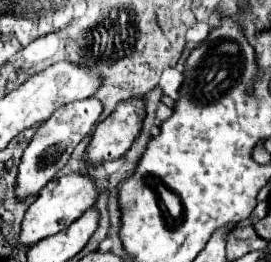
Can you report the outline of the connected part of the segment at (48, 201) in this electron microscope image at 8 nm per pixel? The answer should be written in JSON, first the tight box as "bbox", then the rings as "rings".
{"bbox":[20,173,100,245],"rings":[[[70,173],[64,177],[56,177],[52,179],[42,193],[38,193],[38,199],[28,207],[24,221],[22,221],[22,233],[20,233],[20,243],[22,245],[34,245],[44,237],[56,235],[58,231],[66,229],[72,221],[76,221],[78,217],[82,217],[98,199],[100,189],[96,187],[96,183],[86,177],[86,175],[78,175],[78,173]]]}

